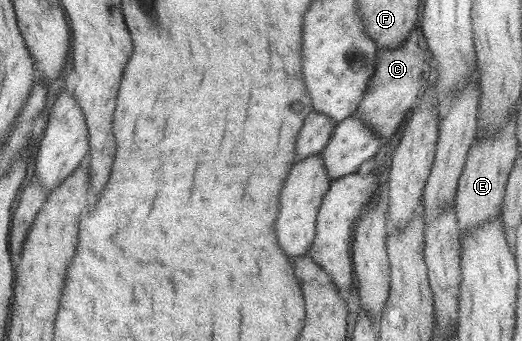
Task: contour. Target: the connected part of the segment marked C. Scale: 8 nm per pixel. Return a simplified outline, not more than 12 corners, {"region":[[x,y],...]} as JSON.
{"region":[[414,33],[376,50],[357,107],[380,139],[417,101],[421,49]]}

